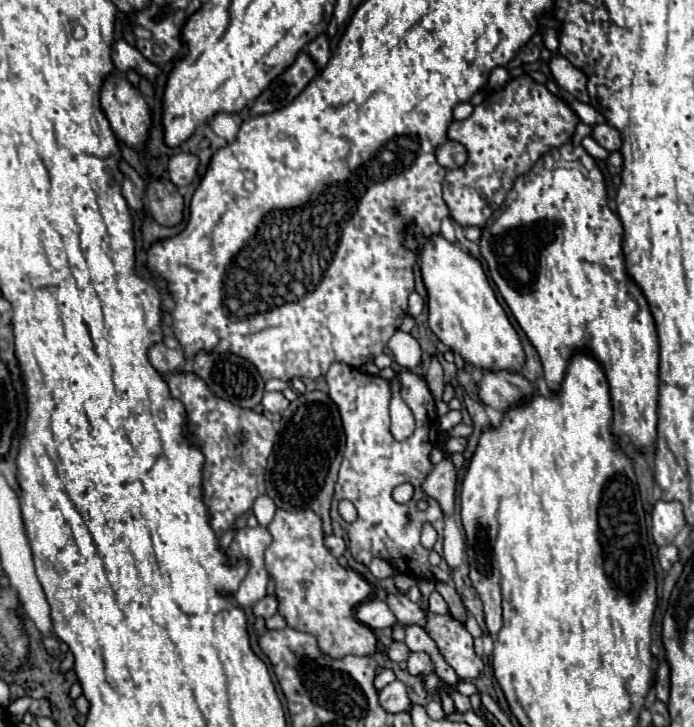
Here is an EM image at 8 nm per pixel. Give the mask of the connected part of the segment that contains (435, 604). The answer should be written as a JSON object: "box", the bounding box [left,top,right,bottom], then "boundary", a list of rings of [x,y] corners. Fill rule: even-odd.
{"box":[428,591,450,615],"boundary":[[[434,591],[432,595],[430,595],[430,599],[428,599],[428,609],[430,609],[430,613],[436,613],[436,615],[438,615],[438,613],[440,613],[440,615],[450,615],[446,601],[444,601],[436,591]],[[432,595],[436,595],[436,597],[432,597]]]}

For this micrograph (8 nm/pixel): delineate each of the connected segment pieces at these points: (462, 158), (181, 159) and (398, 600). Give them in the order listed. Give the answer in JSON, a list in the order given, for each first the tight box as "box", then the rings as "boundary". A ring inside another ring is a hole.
[{"box":[436,141,468,169],"boundary":[[[446,141],[444,145],[438,147],[436,157],[438,157],[438,163],[442,167],[446,167],[446,169],[458,169],[458,167],[462,167],[466,163],[468,151],[458,141]]]},{"box":[168,153,198,187],"boundary":[[[180,153],[180,155],[174,155],[168,163],[168,175],[170,175],[170,181],[176,185],[176,187],[184,187],[184,185],[190,185],[196,177],[196,169],[198,169],[198,159],[194,155],[188,155],[188,153]]]},{"box":[386,595,428,627],"boundary":[[[386,595],[386,603],[390,605],[392,613],[396,615],[396,619],[406,627],[406,625],[420,625],[420,627],[426,627],[426,621],[428,621],[428,615],[426,611],[412,603],[406,595]]]}]

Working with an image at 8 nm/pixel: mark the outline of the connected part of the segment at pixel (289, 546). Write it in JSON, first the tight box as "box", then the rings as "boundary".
{"box":[266,509,376,659],"boundary":[[[278,509],[274,519],[268,525],[272,535],[272,545],[266,549],[266,571],[274,579],[276,585],[276,599],[278,599],[278,613],[286,619],[288,627],[296,631],[314,633],[318,637],[318,647],[332,659],[344,655],[372,655],[376,651],[376,637],[372,629],[364,623],[354,619],[354,609],[364,603],[372,593],[372,585],[352,569],[342,567],[330,551],[324,547],[324,533],[322,533],[322,519],[310,511],[284,511]]]}

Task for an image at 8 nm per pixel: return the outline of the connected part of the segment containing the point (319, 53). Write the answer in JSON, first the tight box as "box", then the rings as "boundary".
{"box":[306,33,330,71],"boundary":[[[326,33],[318,35],[314,41],[310,41],[310,43],[306,45],[306,53],[314,59],[318,71],[322,71],[322,69],[326,67],[328,59],[330,59],[330,47],[328,47],[328,45],[330,45],[330,43],[328,43],[328,35],[326,35]]]}

